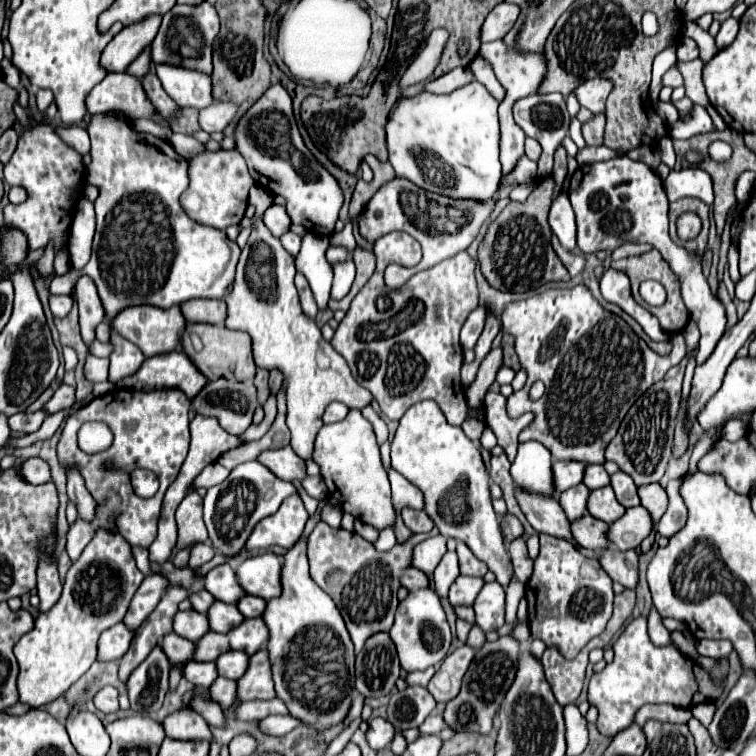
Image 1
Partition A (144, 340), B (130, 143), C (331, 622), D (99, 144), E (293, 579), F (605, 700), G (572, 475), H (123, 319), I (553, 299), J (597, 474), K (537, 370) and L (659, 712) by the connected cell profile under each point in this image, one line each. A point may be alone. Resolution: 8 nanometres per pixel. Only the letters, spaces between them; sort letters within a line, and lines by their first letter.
A H
B D
C E
F
G
I K
J
L

